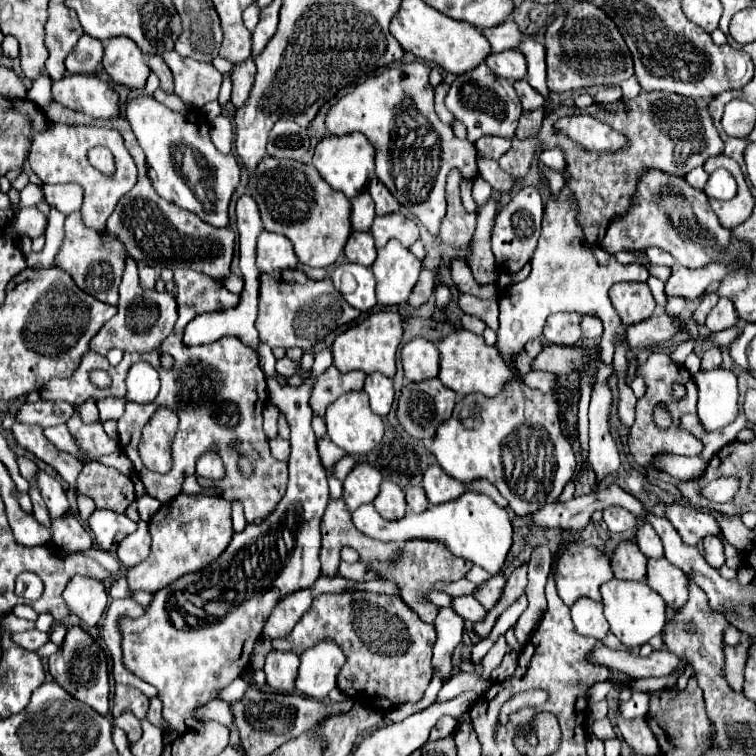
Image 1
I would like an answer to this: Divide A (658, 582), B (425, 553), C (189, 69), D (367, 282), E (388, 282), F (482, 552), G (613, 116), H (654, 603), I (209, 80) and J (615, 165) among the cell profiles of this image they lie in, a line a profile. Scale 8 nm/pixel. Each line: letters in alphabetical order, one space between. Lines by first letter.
A
B
C I
D
E
F
G J
H

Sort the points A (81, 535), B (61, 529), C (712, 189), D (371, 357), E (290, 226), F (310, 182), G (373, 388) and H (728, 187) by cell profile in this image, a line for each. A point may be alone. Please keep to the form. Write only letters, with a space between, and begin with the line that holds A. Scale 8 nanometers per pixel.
A B
C H
D
E F
G

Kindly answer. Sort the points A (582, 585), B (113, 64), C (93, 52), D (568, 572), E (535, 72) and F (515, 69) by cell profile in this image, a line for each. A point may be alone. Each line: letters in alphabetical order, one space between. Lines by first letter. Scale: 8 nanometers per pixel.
A D
B
C
E
F

